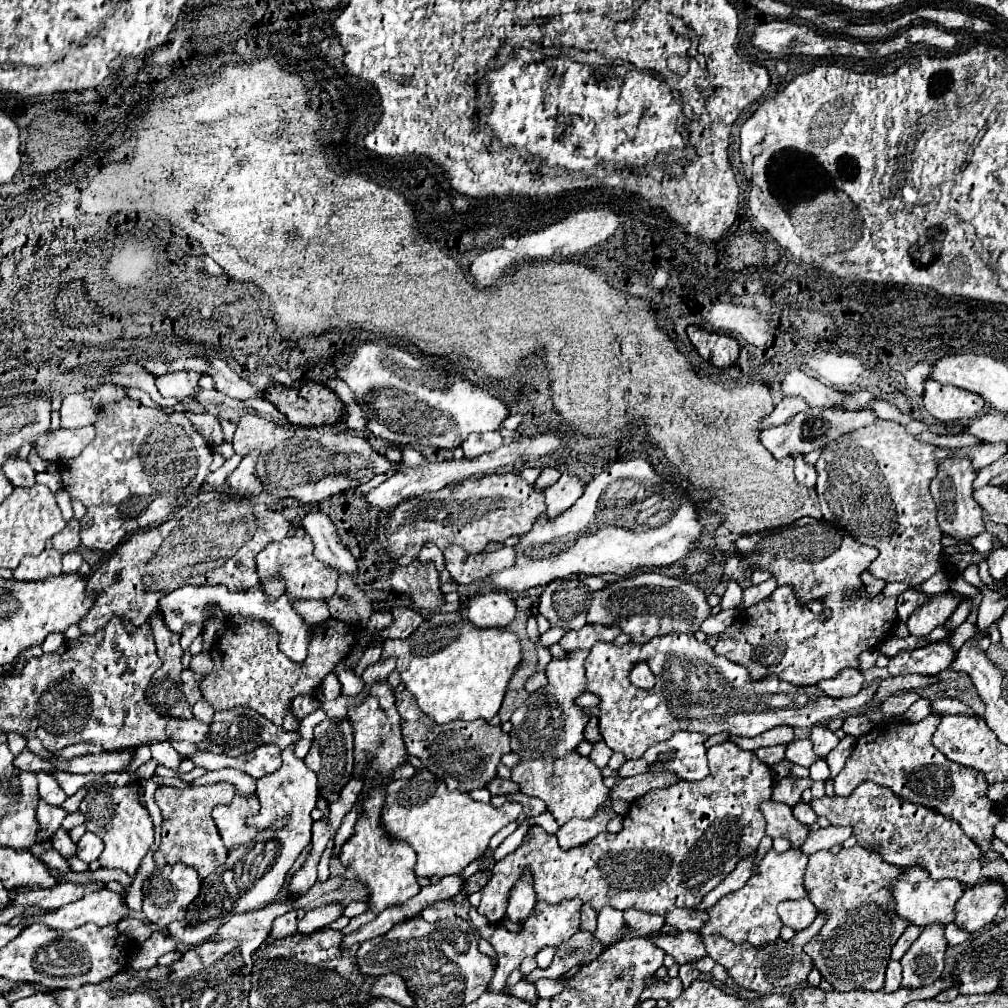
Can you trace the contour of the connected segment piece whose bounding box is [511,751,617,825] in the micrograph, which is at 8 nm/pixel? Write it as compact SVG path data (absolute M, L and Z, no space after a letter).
M577 751L573 753L567 753L563 757L539 757L539 759L521 759L517 765L511 767L511 779L521 787L523 793L527 795L533 795L533 797L539 797L547 803L547 811L555 817L555 821L559 825L565 825L569 819L587 819L587 817L593 817L599 807L603 805L603 801L617 801L617 799L611 799L609 793L611 789L603 785L603 777L601 777L601 771L599 767L595 767L595 763L589 759L589 757L581 757Z

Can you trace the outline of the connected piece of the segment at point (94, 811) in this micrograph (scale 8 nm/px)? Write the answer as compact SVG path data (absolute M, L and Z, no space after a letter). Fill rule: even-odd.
M129 783L123 787L117 785L95 785L87 791L81 811L87 817L87 831L97 833L105 841L105 849L99 857L101 867L105 869L123 869L129 875L135 875L141 859L153 845L153 821L149 811L139 801L137 785Z

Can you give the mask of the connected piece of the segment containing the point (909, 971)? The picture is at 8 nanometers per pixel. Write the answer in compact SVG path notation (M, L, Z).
M931 923L925 925L921 937L913 941L909 951L903 955L903 987L929 985L943 975L945 967L945 925Z

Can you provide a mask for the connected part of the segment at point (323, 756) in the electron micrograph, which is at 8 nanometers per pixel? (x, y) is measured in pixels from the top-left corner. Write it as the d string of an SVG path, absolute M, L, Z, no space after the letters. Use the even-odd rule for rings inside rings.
M325 717L315 727L313 745L305 757L305 765L317 775L319 785L329 793L339 793L353 773L353 729L347 719Z

